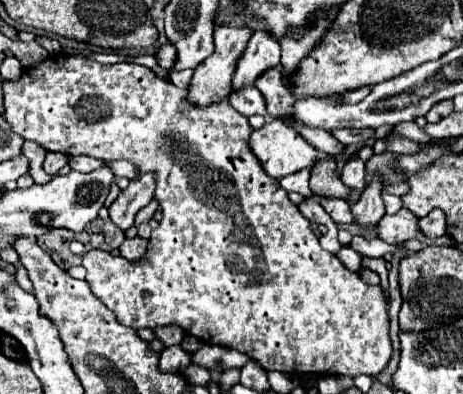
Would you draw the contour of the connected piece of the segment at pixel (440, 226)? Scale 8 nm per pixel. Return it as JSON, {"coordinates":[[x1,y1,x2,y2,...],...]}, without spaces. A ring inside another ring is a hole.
{"coordinates":[[433,209,427,217,419,219,419,227,427,237,439,237,447,231,447,217,443,217,441,209]]}

